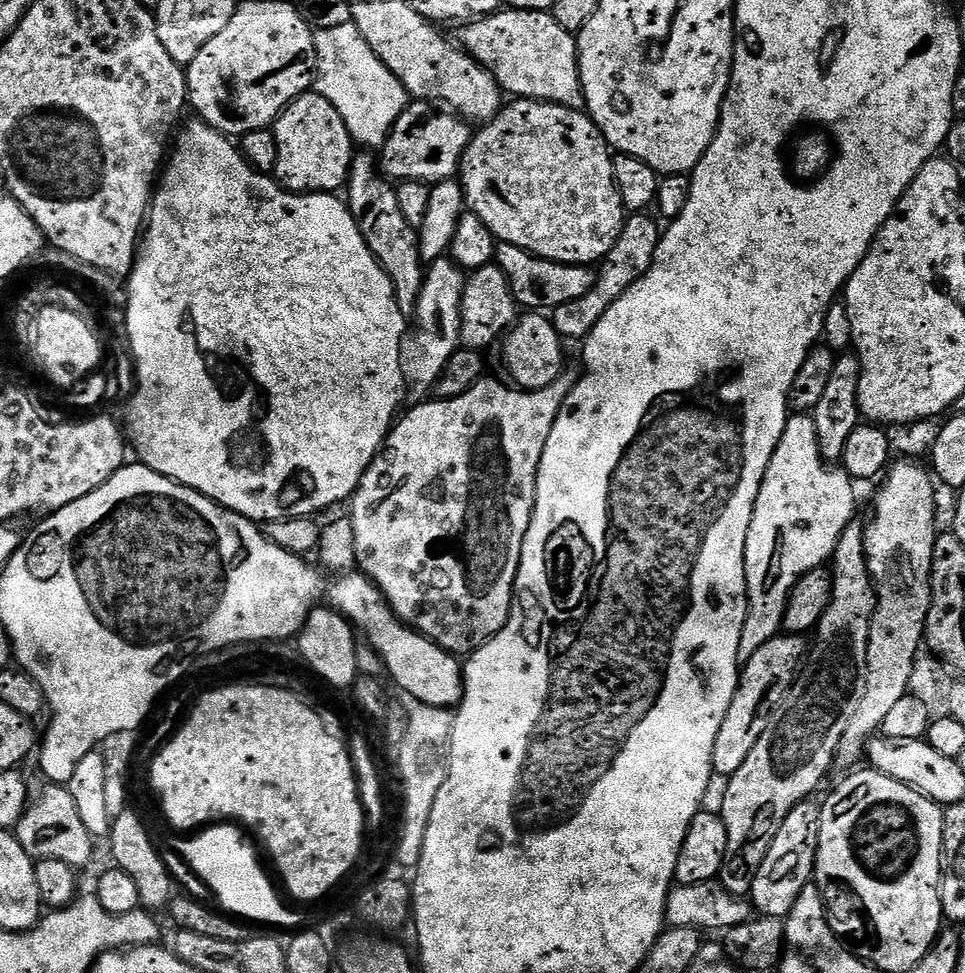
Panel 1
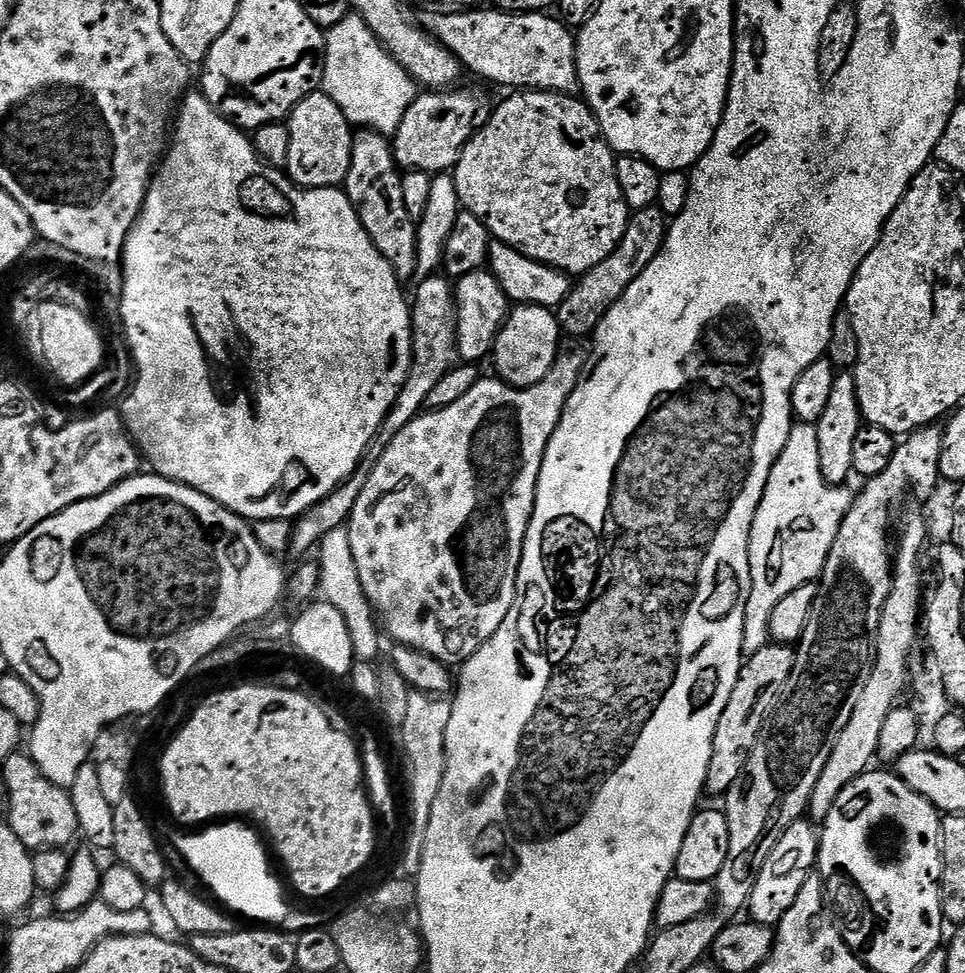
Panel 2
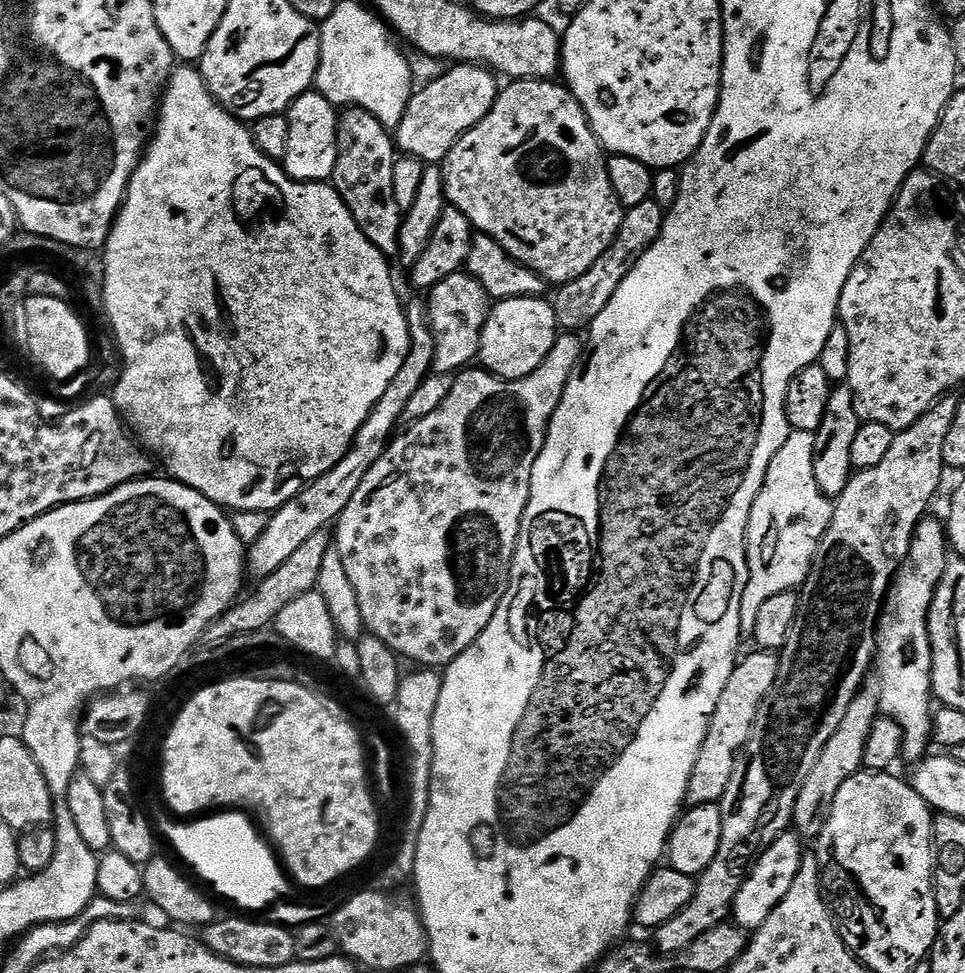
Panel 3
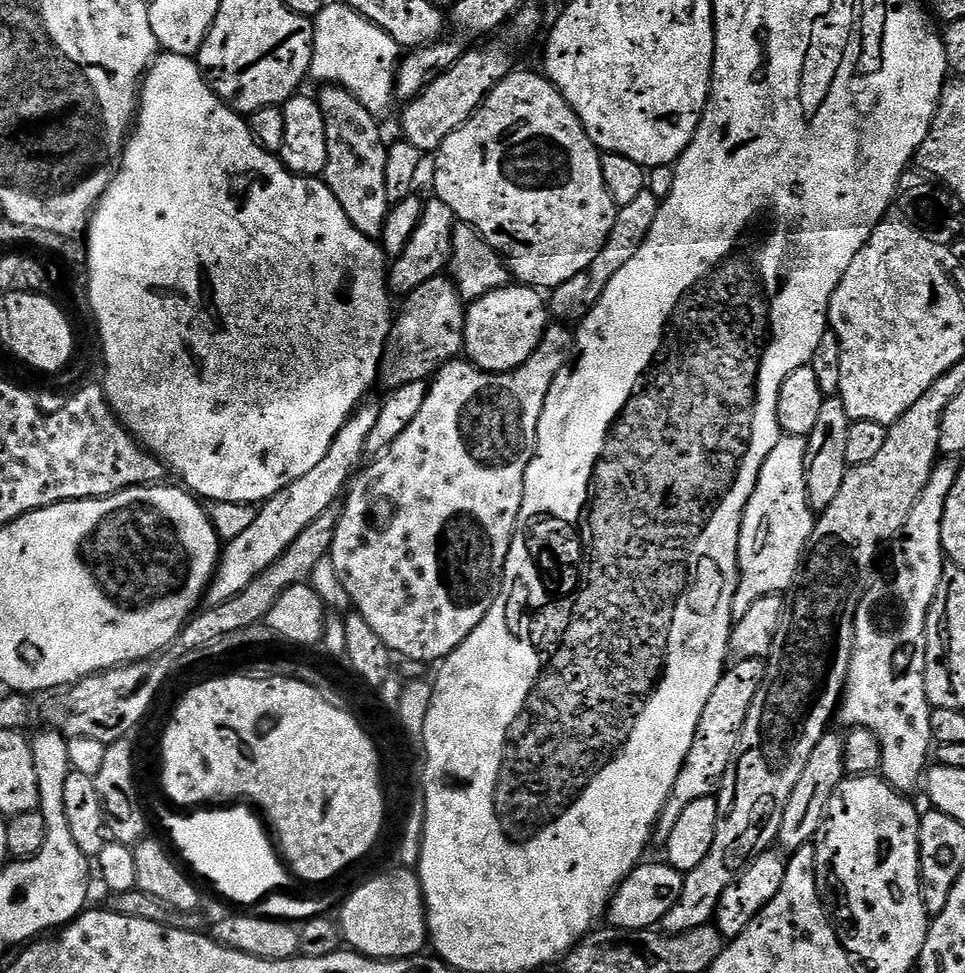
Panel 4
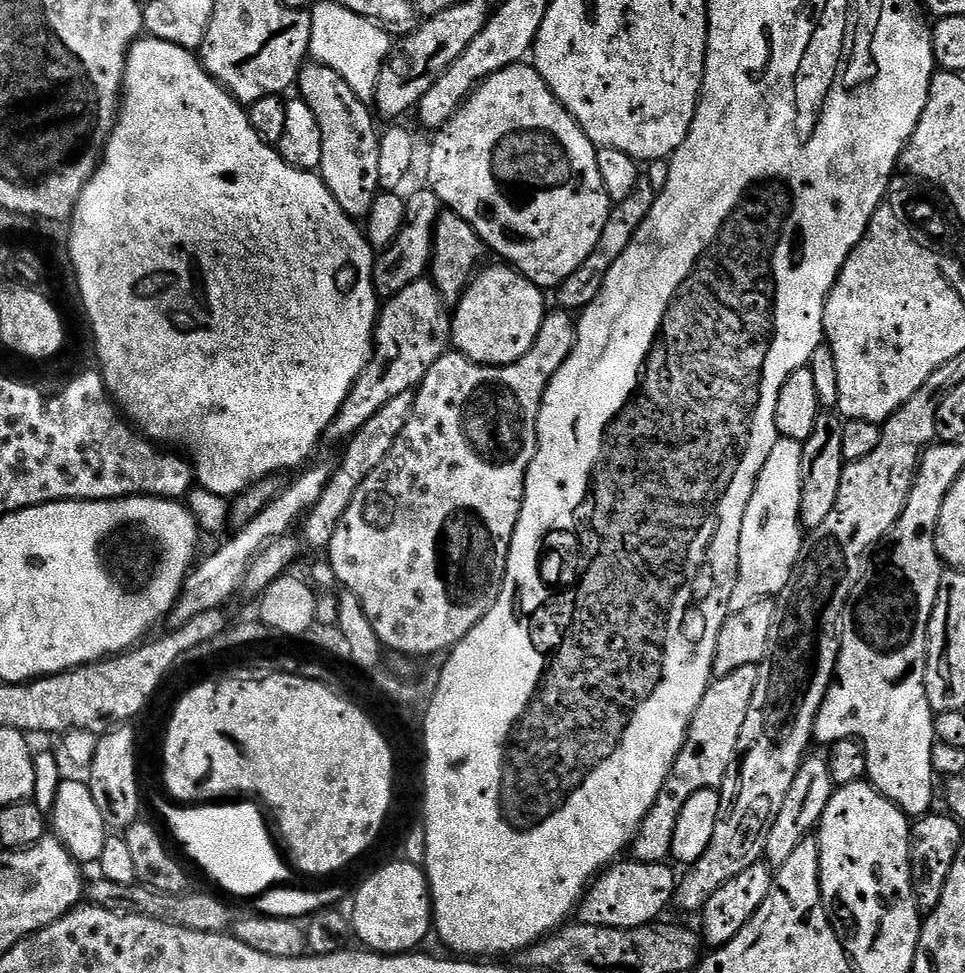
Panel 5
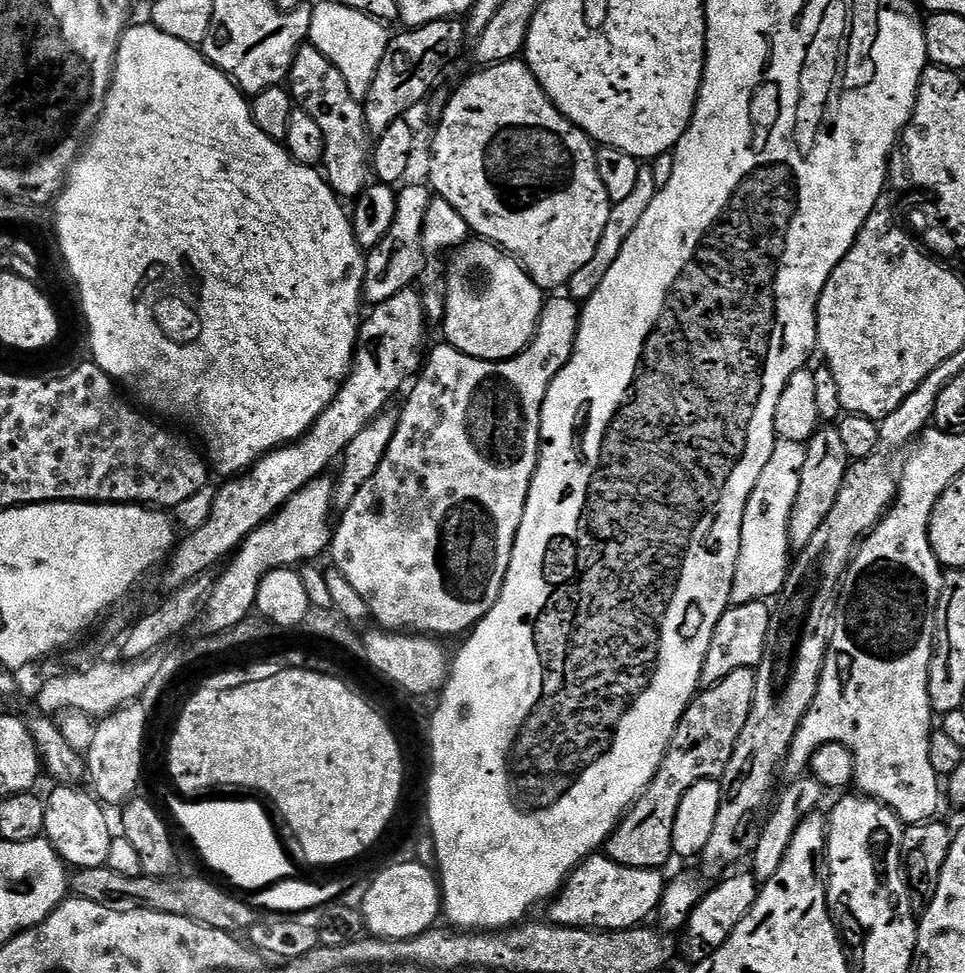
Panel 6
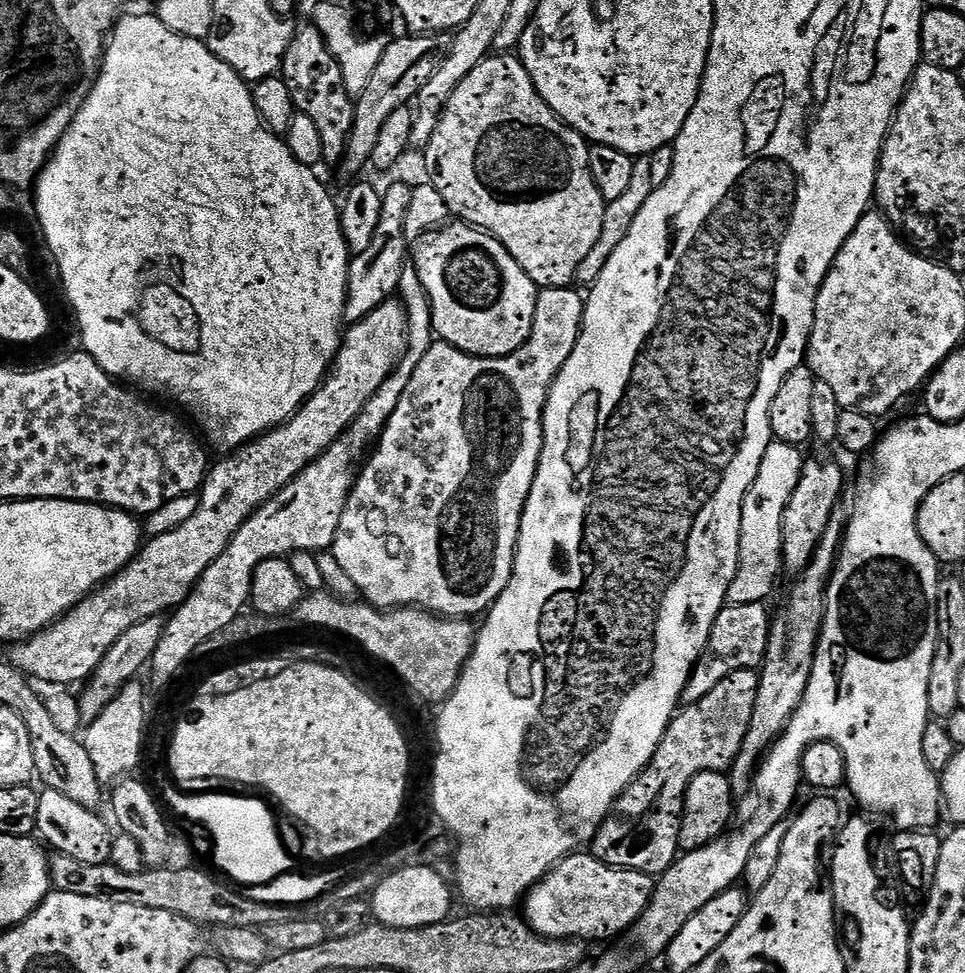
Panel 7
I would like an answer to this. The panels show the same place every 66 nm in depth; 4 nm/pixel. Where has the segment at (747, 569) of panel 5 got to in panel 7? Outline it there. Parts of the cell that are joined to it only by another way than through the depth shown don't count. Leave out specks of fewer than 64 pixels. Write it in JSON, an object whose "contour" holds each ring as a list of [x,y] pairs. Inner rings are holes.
{"contour":[[[774,442],[762,454],[762,466],[758,466],[756,481],[744,496],[740,530],[740,571],[736,580],[730,582],[728,604],[759,604],[772,592],[776,574],[782,570],[780,546],[782,534],[782,514],[794,486],[798,486],[800,472],[804,468],[805,457],[795,444]]]}

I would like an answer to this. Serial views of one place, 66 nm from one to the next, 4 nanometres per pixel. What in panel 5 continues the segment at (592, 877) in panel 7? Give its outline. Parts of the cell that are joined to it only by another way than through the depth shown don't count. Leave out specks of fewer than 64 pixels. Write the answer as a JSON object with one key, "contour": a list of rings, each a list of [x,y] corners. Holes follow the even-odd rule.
{"contour":[[[631,862],[632,864],[613,863],[604,869],[595,880],[592,881],[587,892],[584,893],[583,900],[578,905],[578,920],[582,924],[593,924],[594,926],[606,926],[607,928],[637,928],[643,924],[651,924],[659,921],[667,904],[673,903],[676,895],[678,883],[677,873],[672,873],[668,869],[667,863],[662,864],[642,864]]]}

